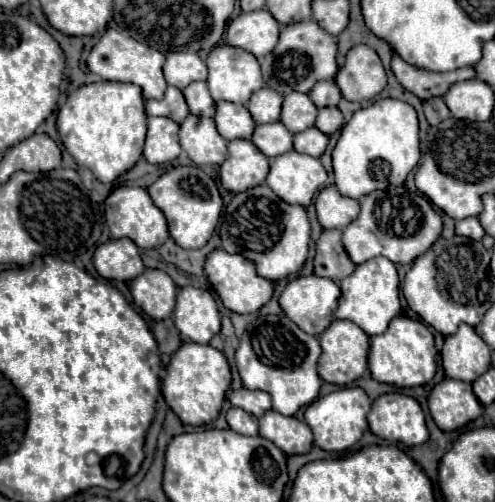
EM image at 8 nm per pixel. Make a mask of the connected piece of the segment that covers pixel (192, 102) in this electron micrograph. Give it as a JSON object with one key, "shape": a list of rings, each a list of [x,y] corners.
{"shape":[[[204,81],[190,83],[182,93],[184,93],[184,99],[186,99],[192,115],[214,117],[214,113],[216,113],[216,103],[214,103],[214,99],[210,97],[208,85],[206,85]]]}

